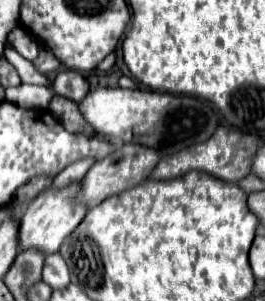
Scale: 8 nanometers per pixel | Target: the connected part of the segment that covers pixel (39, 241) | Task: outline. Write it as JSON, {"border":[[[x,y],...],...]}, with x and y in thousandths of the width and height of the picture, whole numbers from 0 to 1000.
{"border":[[[298,605],[238,625],[238,631],[185,631],[185,638],[162,638],[155,651],[140,651],[109,691],[94,698],[87,724],[79,724],[79,744],[72,744],[72,784],[64,784],[64,804],[72,804],[72,831],[94,837],[94,831],[147,831],[162,844],[200,844],[200,837],[223,837],[238,797],[253,797],[253,784],[268,784],[268,771],[306,744],[328,691],[313,684],[291,684],[275,678],[275,658],[283,638],[298,638]]]}

